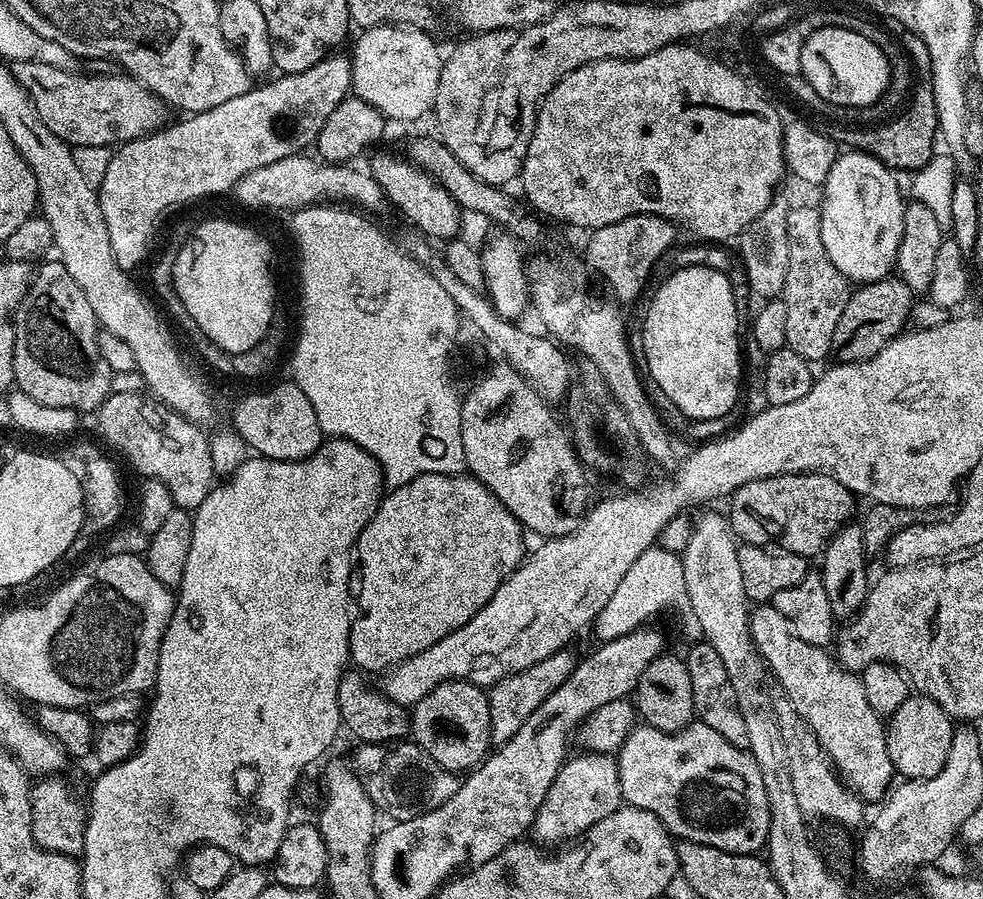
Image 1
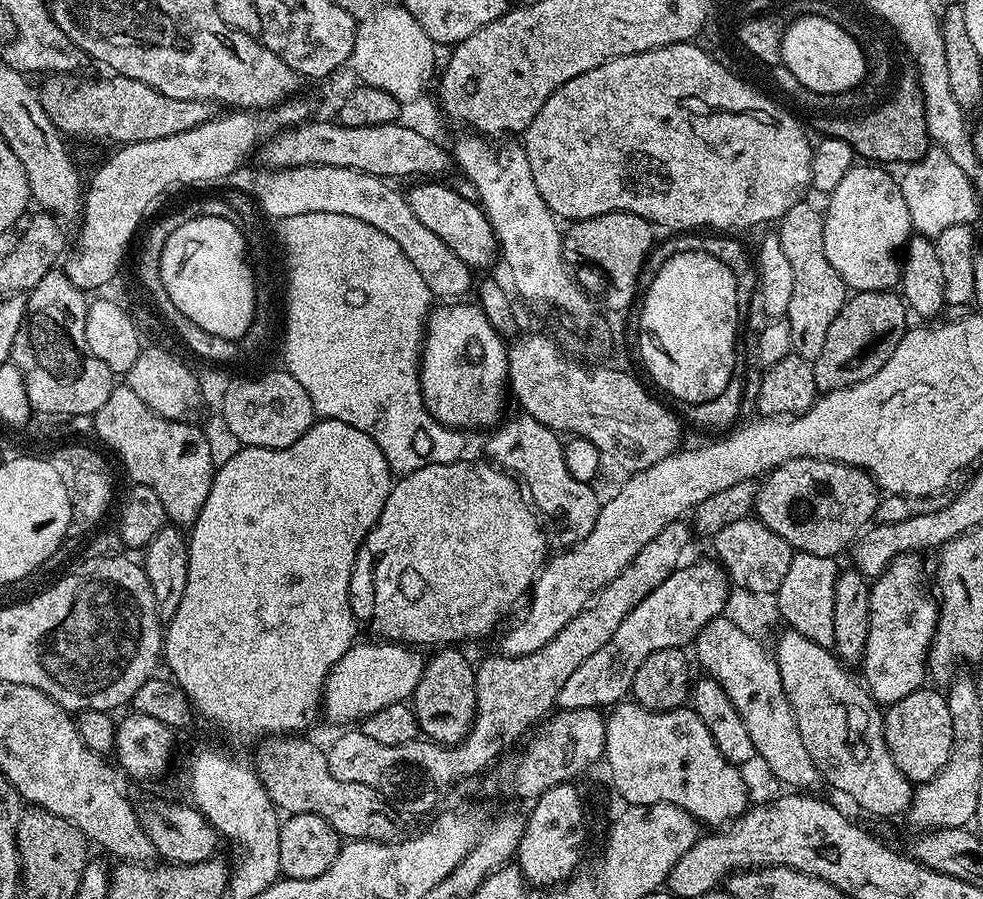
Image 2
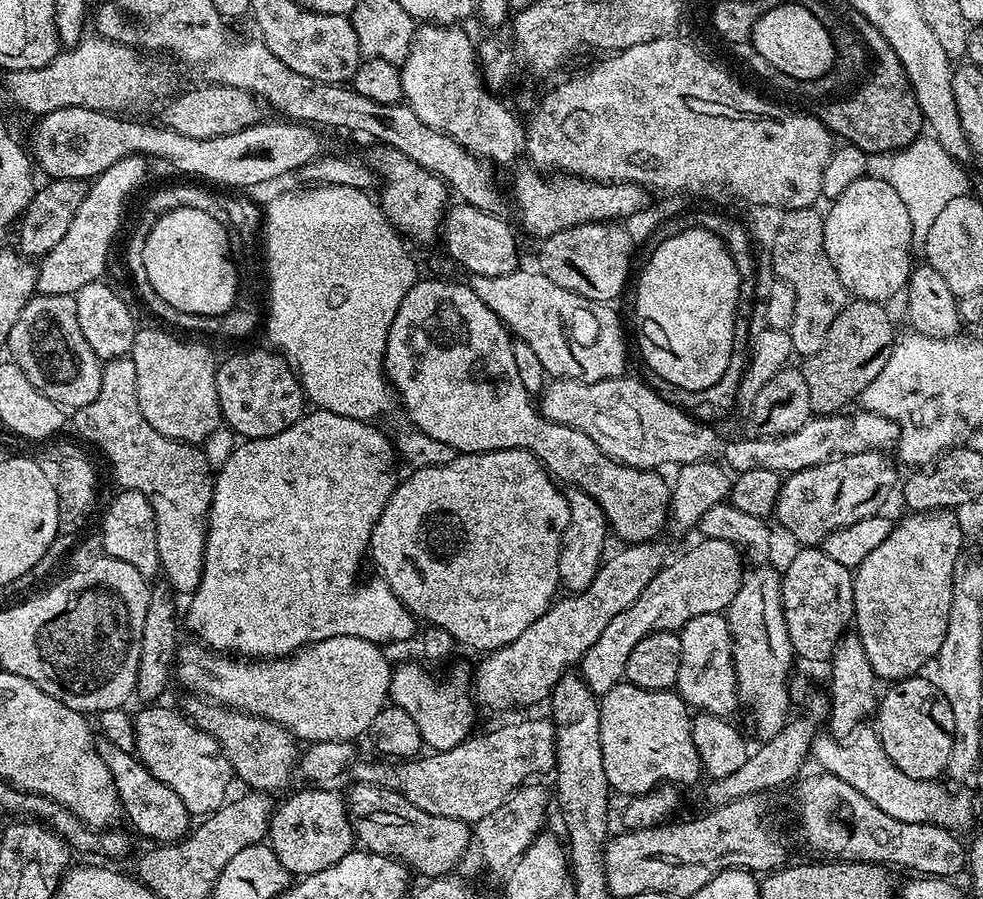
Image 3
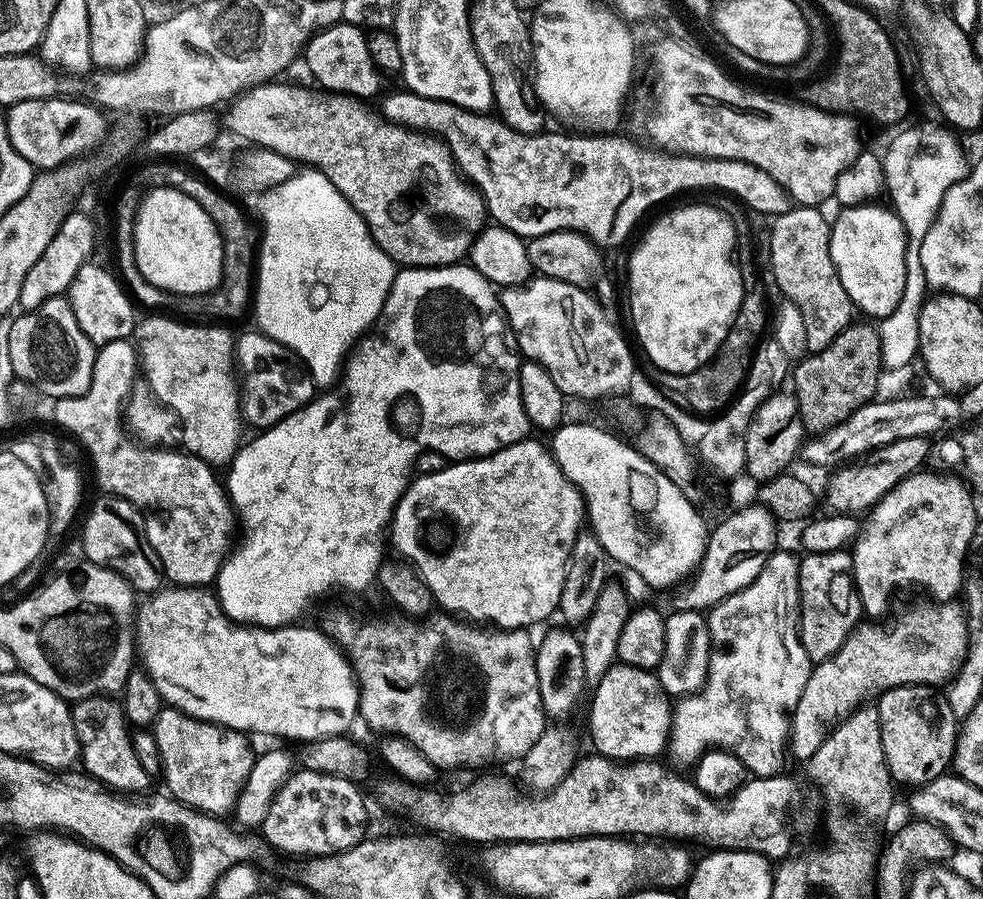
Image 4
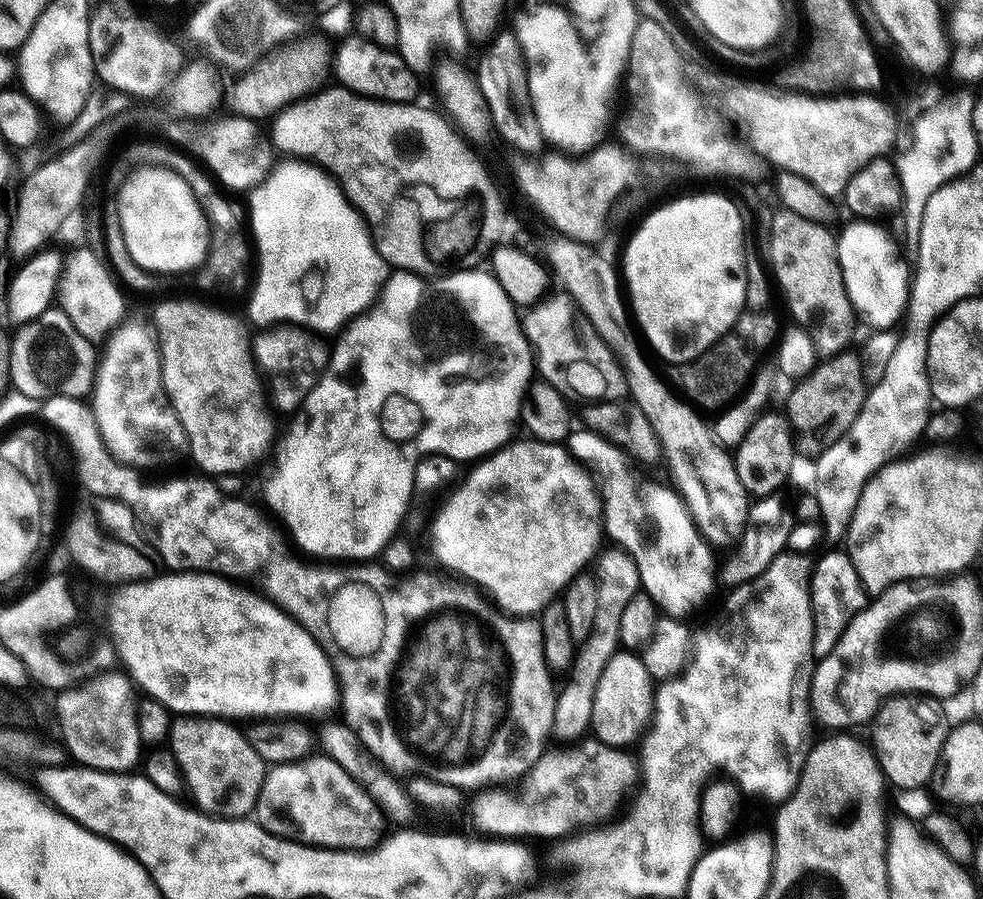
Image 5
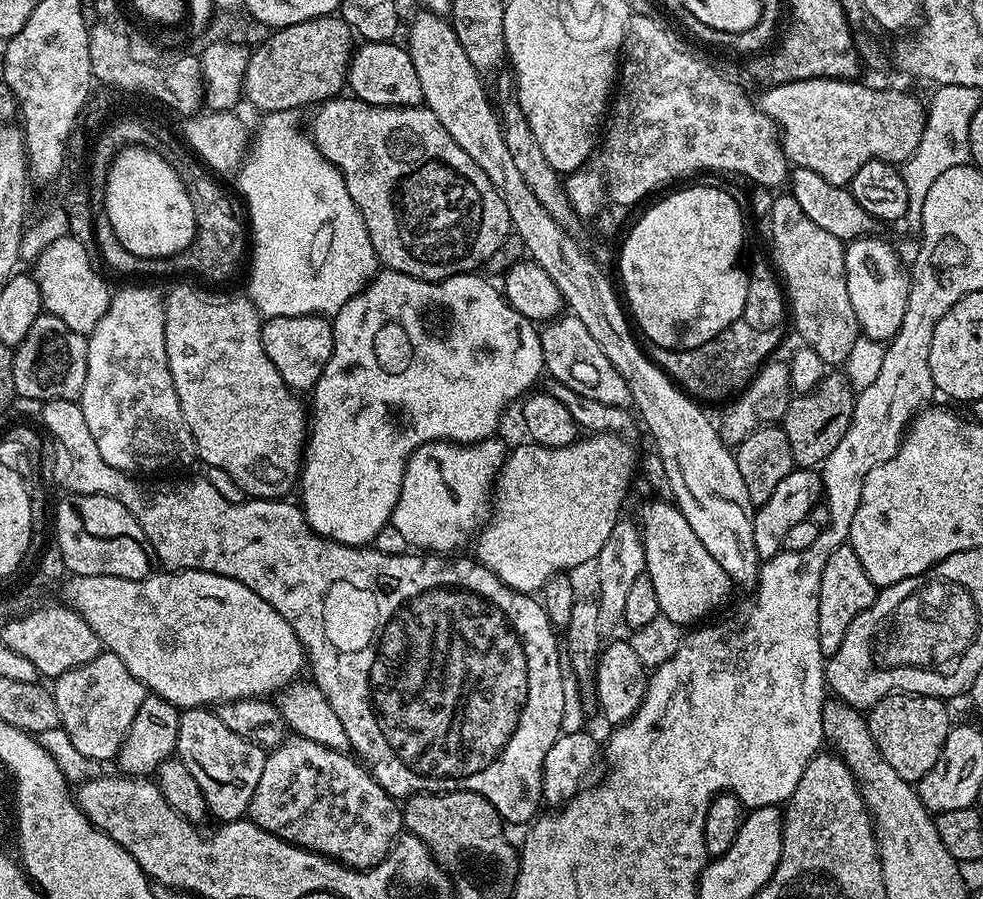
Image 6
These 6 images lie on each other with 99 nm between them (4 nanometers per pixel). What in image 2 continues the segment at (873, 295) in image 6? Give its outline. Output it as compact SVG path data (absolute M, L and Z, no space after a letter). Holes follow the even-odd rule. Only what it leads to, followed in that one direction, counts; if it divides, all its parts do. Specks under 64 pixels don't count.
M868 162L857 163L827 197L828 209L825 207L822 212L826 258L830 258L830 266L838 270L852 292L886 292L895 289L900 282L902 249L913 235L914 229L897 177L892 177L888 172L891 171Z

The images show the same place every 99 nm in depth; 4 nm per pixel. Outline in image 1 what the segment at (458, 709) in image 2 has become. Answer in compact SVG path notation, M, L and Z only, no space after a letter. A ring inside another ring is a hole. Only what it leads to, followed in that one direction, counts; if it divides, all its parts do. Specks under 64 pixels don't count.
M447 680L434 686L434 690L411 709L410 736L448 772L464 774L475 769L489 755L492 744L487 691L469 680Z

